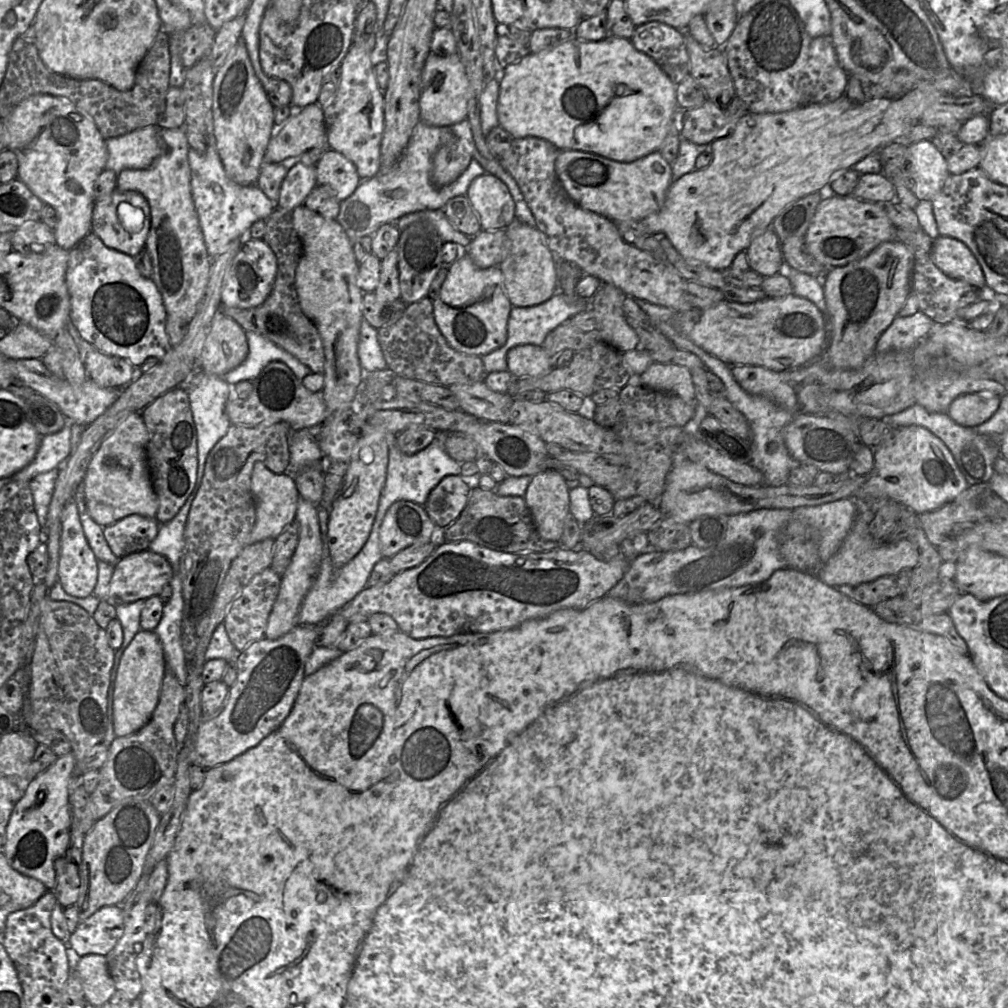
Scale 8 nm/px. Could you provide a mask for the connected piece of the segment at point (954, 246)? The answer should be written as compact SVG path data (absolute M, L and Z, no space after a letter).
M938 236L933 240L931 259L947 276L963 280L978 289L985 289L986 282L981 266L960 240Z

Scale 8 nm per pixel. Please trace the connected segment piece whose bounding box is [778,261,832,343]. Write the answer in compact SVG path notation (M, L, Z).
M784 261L778 274L787 277L790 280L795 296L803 297L811 301L821 311L829 343L832 331L832 321L824 296L824 278L826 278L826 275L824 277L812 276L791 267Z

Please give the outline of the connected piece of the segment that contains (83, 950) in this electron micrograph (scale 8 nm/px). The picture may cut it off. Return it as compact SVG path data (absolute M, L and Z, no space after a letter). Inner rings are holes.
M121 905L104 906L89 918L81 920L68 938L67 945L76 957L88 954L106 956L124 932Z

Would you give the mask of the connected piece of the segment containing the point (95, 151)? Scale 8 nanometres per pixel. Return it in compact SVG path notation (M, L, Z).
M47 94L24 99L2 122L8 134L8 149L18 160L17 179L56 211L56 244L71 250L91 232L93 186L106 168L106 140L84 111L67 99Z

